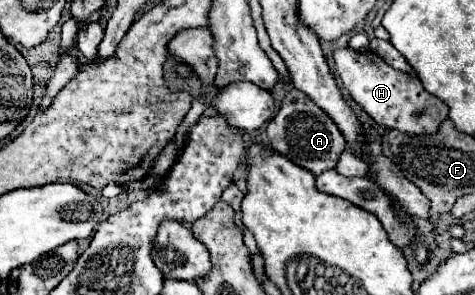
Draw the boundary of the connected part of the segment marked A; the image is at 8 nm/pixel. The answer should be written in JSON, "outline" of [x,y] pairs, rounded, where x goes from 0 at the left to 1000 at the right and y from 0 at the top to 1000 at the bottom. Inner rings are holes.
{"outline":[[[613,302],[600,322],[587,383],[562,424],[562,464],[571,478],[571,512],[604,532],[659,593],[676,593],[680,580],[701,573],[709,559],[709,532],[718,525],[718,512],[726,512],[726,471],[718,464],[709,424],[629,302]]]}

